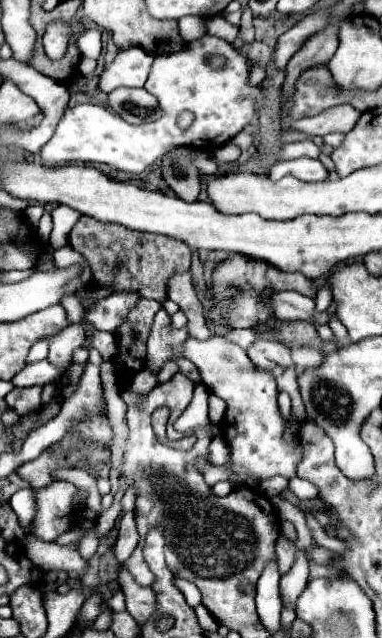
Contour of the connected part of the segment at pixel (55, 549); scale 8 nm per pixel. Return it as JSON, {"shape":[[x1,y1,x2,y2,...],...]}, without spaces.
{"shape":[[27,534,24,538,24,552,44,572,76,570,84,574,88,566,88,562,82,560,76,552,76,544,59,545,55,542,43,542,32,534]]}

